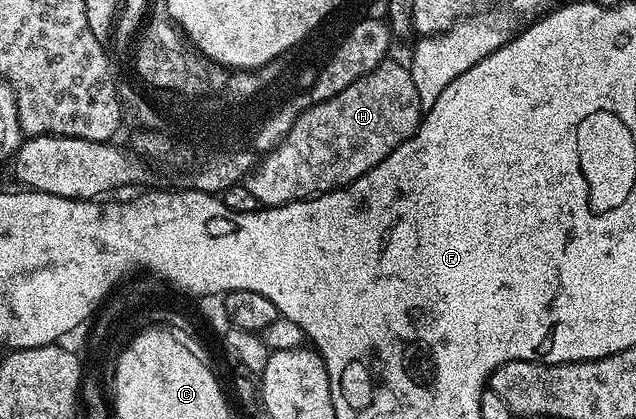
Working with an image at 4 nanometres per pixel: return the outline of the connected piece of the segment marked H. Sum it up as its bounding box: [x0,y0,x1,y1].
[245,61,425,207]

